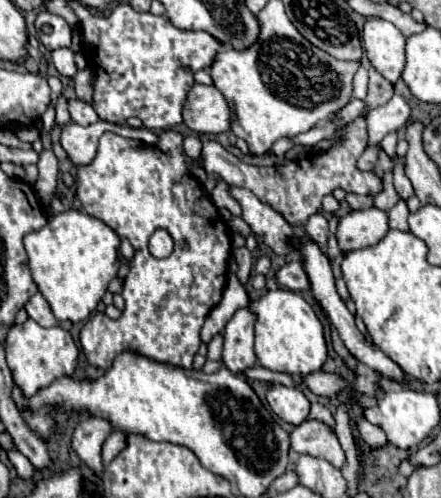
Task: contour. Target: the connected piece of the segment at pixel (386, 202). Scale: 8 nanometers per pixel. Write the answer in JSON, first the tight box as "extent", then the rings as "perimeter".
{"extent":[374,172,400,212],"perimeter":[[[388,172],[383,177],[383,190],[374,198],[374,206],[389,212],[400,199],[393,184],[393,173]]]}

